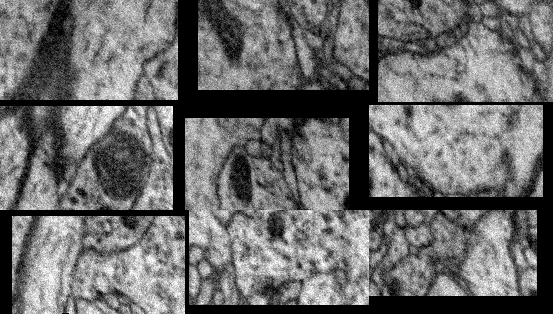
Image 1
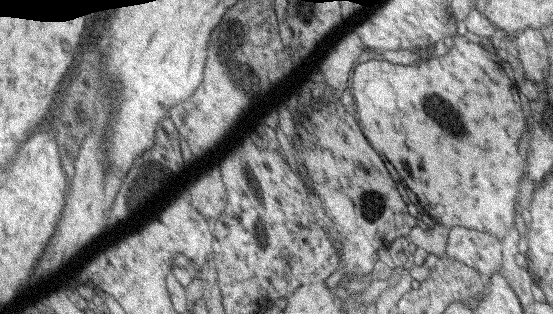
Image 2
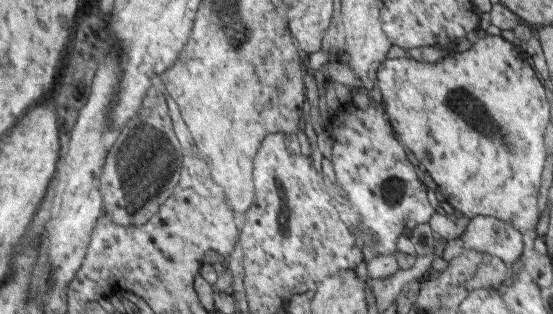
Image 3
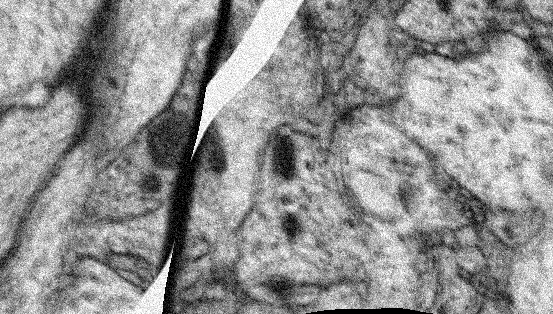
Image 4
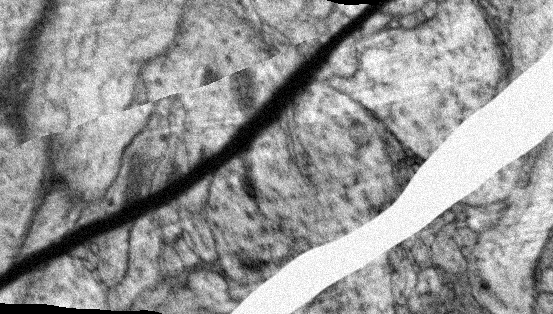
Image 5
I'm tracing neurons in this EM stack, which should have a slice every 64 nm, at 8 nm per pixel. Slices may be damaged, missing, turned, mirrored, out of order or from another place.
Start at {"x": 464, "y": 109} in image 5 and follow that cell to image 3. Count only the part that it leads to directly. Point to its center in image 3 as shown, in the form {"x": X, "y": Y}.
{"x": 478, "y": 121}

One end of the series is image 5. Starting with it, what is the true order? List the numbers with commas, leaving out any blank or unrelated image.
5, 4, 1, 2, 3

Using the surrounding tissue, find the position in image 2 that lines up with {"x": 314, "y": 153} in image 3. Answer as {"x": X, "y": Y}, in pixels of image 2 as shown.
{"x": 293, "y": 156}

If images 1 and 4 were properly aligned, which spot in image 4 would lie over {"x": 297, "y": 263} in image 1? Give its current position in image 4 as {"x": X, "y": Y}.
{"x": 323, "y": 268}

